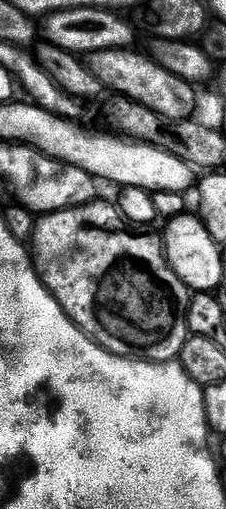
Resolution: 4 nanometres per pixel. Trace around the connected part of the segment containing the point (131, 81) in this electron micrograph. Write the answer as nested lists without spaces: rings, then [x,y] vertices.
[[[106,49],[87,56],[86,62],[94,77],[98,77],[109,92],[117,91],[117,96],[146,105],[146,109],[154,109],[154,113],[167,119],[193,118],[197,88],[182,81],[182,77],[174,77],[174,73],[166,73],[162,65],[154,62],[151,54],[139,55],[136,49]]]

